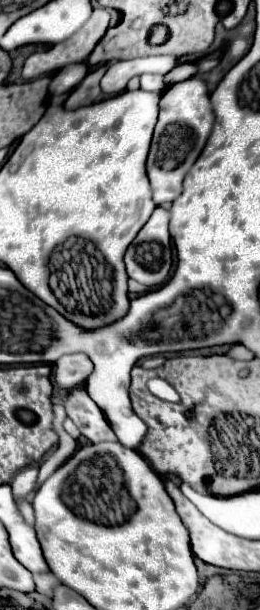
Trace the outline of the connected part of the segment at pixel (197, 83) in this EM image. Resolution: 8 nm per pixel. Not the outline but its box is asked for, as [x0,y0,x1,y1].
[147,79,215,203]

